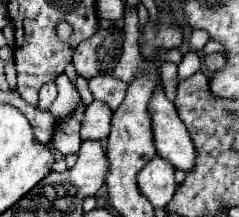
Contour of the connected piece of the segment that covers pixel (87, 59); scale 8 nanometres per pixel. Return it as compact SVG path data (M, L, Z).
M99 29L93 37L83 41L75 49L73 65L79 77L91 79L97 75L113 73L123 47L123 31L121 29Z

